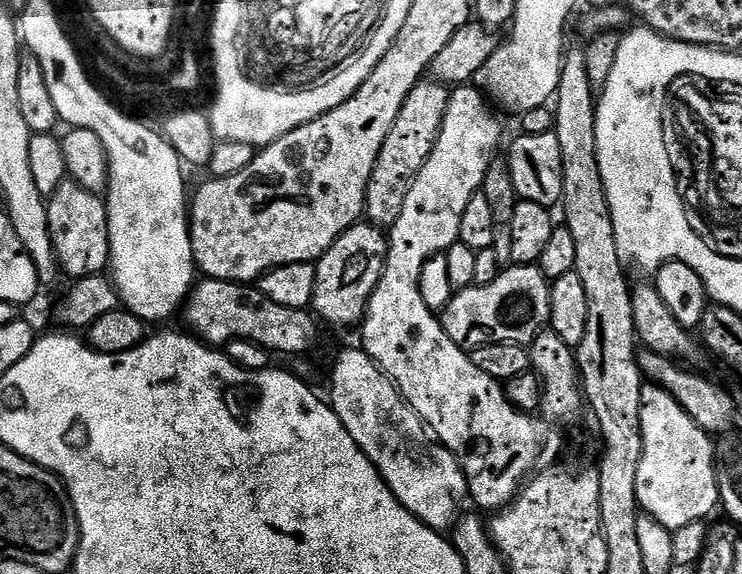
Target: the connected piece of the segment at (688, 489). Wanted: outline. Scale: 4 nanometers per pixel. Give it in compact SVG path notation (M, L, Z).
M649 383L642 390L640 429L644 445L642 462L638 462L638 502L647 515L662 526L675 530L690 522L708 518L720 504L720 487L716 481L717 445L713 437L700 428L659 385Z

